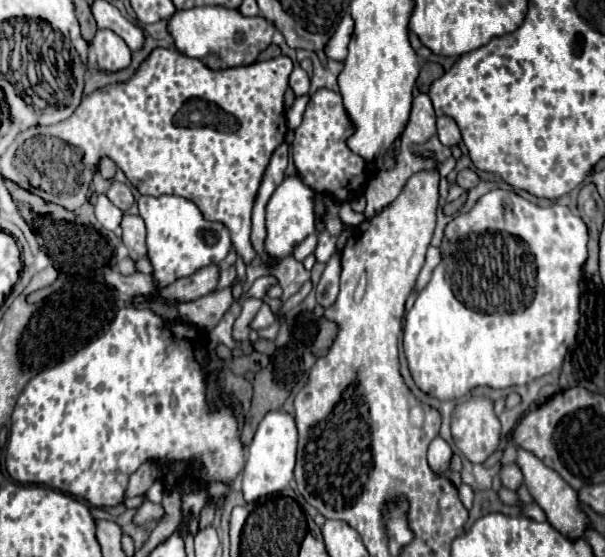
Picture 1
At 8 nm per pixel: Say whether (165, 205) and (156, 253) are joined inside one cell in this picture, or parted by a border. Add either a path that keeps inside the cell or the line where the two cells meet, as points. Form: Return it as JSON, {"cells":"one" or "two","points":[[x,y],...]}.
{"cells":"one","points":[[156,243]]}

